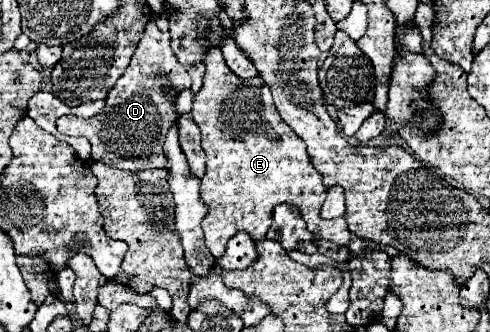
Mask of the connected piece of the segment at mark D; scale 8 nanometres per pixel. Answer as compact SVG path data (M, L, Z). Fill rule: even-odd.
M150 20L136 46L128 70L118 78L114 88L108 92L104 114L92 120L62 116L58 120L58 130L62 134L70 130L72 136L88 138L92 144L92 160L96 162L104 162L108 166L116 166L120 170L130 170L130 172L148 168L166 168L168 162L164 162L162 144L168 126L176 122L176 114L172 108L172 100L162 92L162 82L156 80L156 72L168 74L170 84L176 92L182 92L192 84L188 72L184 70L184 66L180 66L178 58L170 48L170 34L160 32L156 22Z

